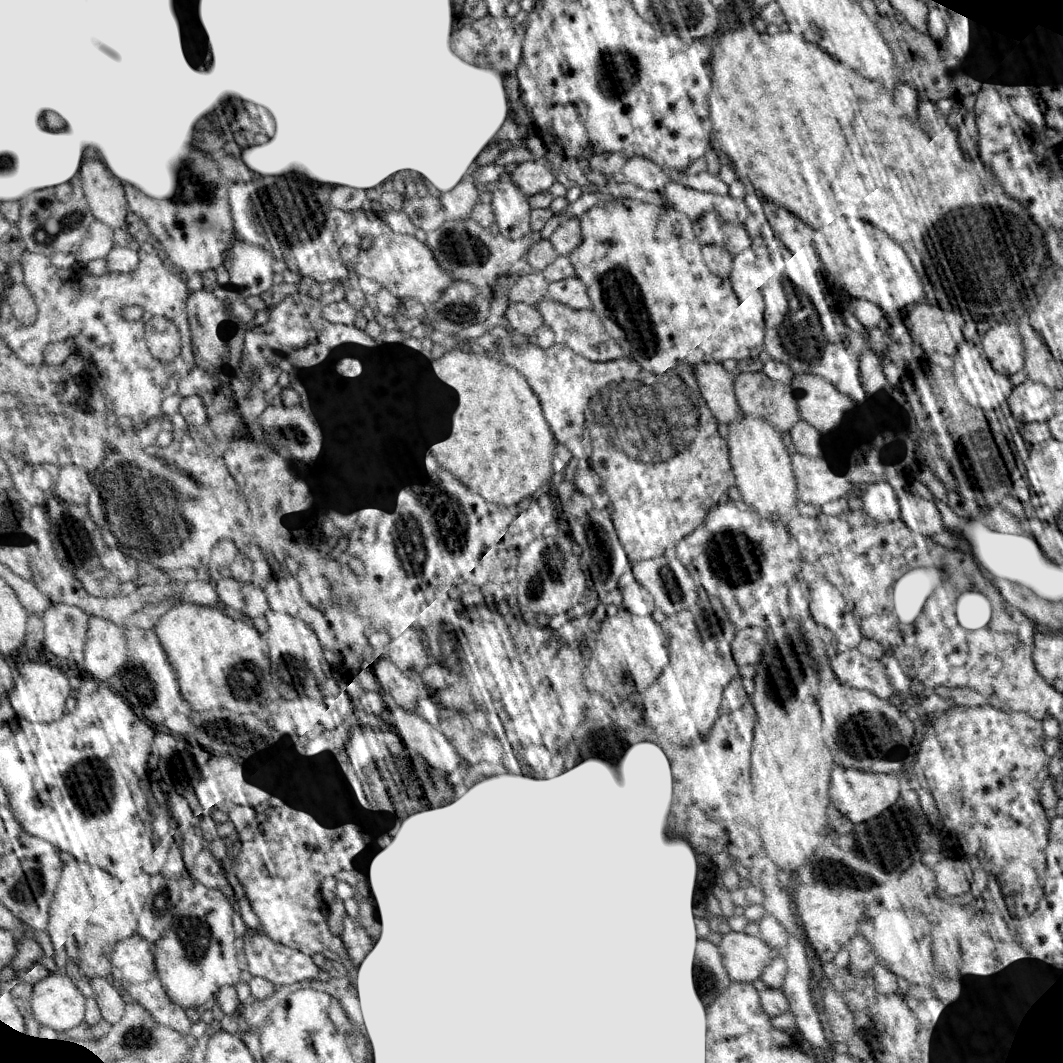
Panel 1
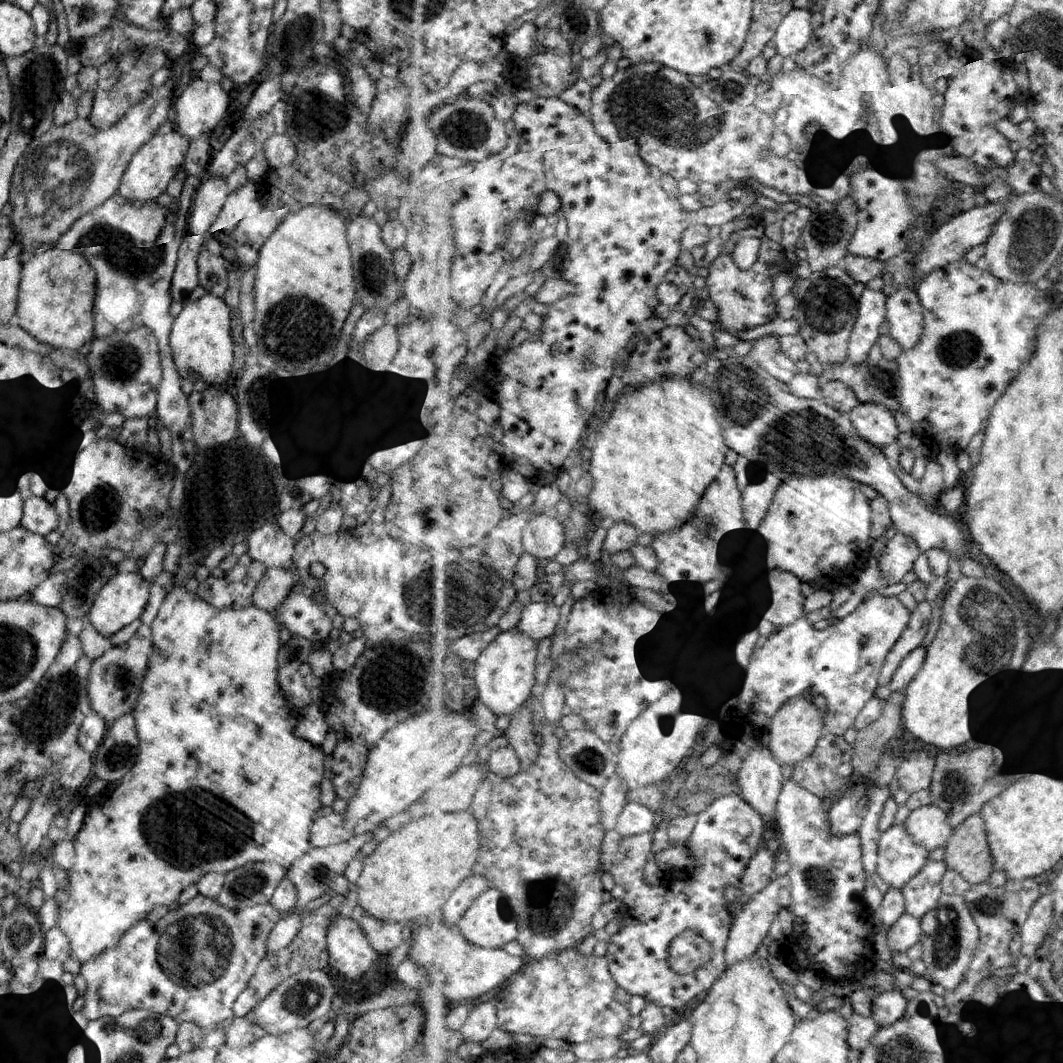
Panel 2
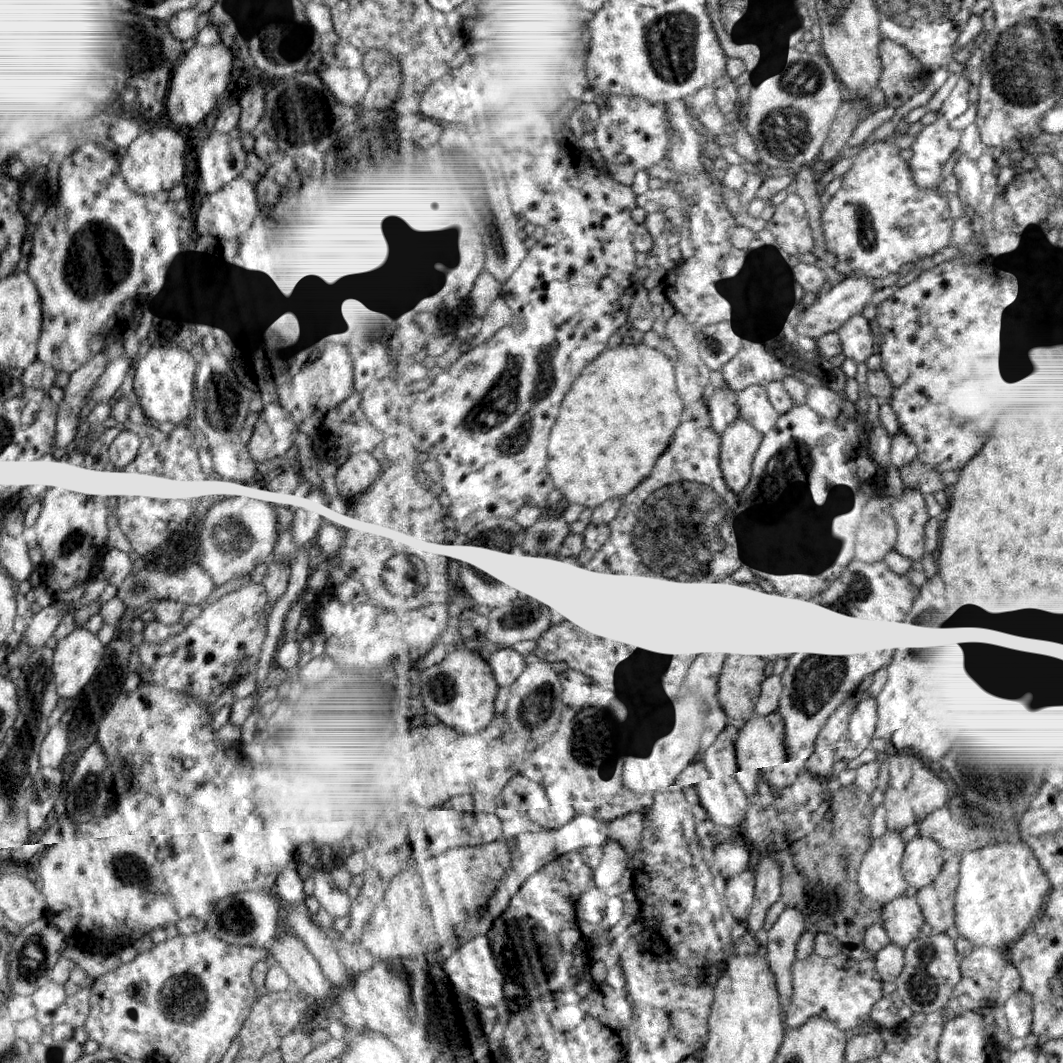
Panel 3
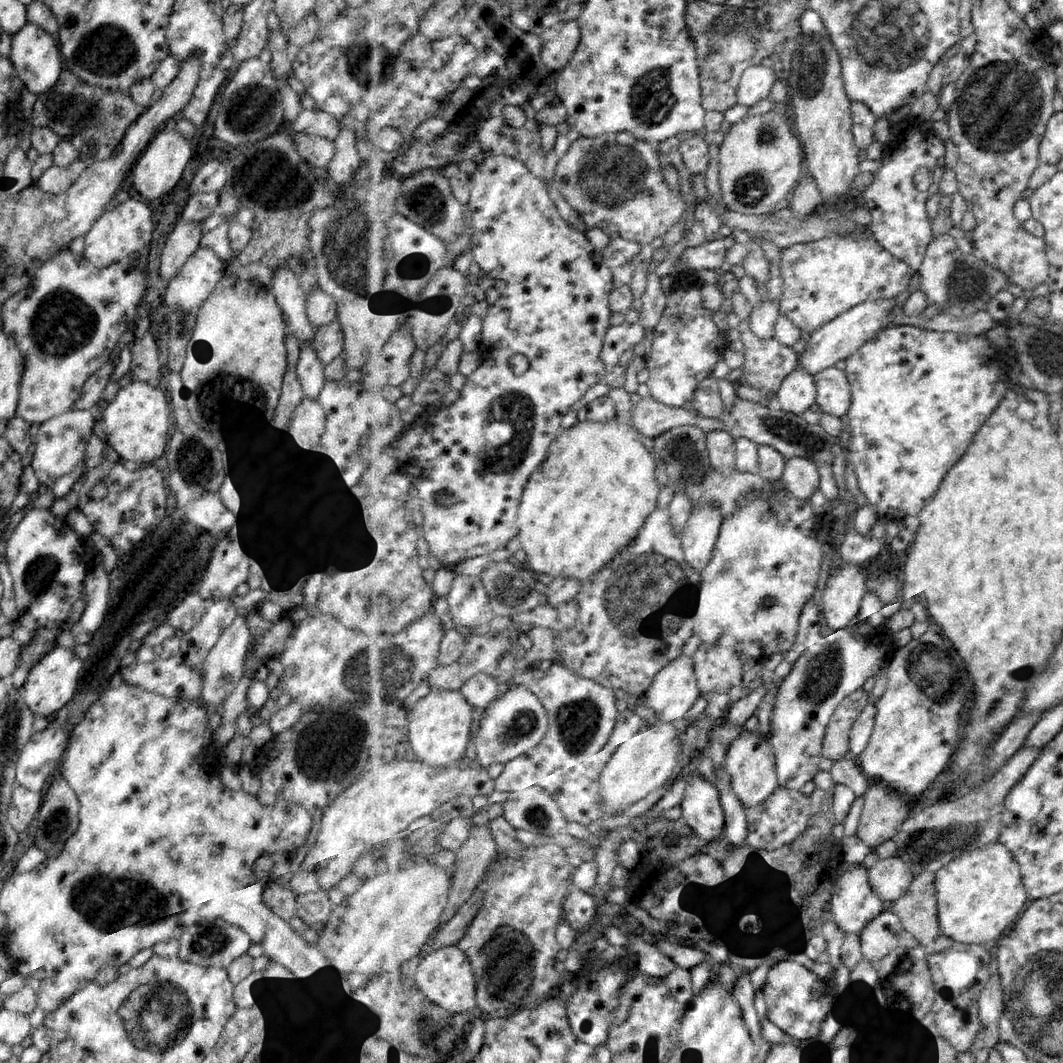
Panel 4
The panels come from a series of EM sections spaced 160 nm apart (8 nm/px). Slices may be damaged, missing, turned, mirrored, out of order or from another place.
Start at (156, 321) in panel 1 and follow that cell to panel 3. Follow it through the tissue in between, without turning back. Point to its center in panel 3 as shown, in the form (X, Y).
(489, 418)

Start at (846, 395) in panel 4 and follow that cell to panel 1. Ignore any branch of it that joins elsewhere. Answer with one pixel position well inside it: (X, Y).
(532, 176)

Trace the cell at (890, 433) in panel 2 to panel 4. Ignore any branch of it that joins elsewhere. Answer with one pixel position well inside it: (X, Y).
(802, 477)

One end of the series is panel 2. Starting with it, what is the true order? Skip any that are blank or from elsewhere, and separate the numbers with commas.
2, 4, 3, 1

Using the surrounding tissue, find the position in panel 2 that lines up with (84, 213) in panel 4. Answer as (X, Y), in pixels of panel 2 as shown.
(124, 145)

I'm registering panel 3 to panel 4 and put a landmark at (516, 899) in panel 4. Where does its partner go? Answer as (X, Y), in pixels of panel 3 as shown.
(540, 897)

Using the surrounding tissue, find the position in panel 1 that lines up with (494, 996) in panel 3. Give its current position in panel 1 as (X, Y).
(893, 795)

